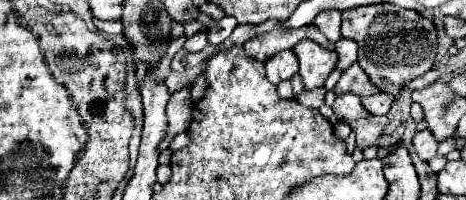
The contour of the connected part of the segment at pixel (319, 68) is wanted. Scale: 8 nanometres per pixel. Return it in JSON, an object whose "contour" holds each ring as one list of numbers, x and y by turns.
{"contour":[[312,39,298,41,292,51,296,53,300,63,300,77,304,81,304,89,312,91,316,87,324,87,324,81,334,71,338,61,336,51,328,51]]}

